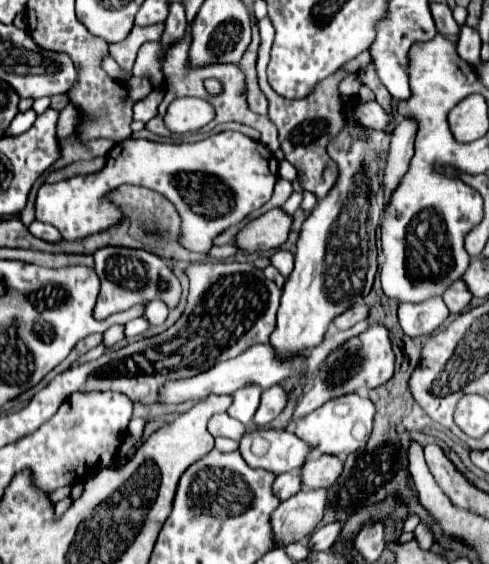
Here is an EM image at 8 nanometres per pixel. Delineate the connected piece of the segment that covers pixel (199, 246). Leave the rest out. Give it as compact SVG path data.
M222 131L202 141L180 145L126 139L112 147L104 169L98 173L44 183L36 197L36 217L54 225L68 241L96 235L122 219L122 209L114 203L102 203L102 197L124 183L140 185L164 195L176 207L182 217L180 245L188 251L206 253L218 233L240 223L272 197L276 179L278 159L260 141L238 131Z

